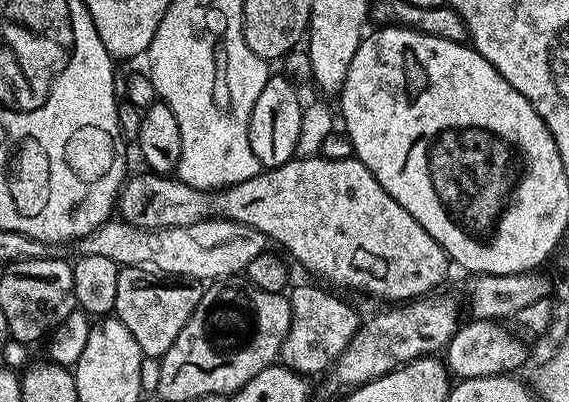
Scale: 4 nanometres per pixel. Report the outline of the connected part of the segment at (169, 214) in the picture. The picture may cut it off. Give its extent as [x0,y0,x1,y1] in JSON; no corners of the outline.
[118,155,452,303]

